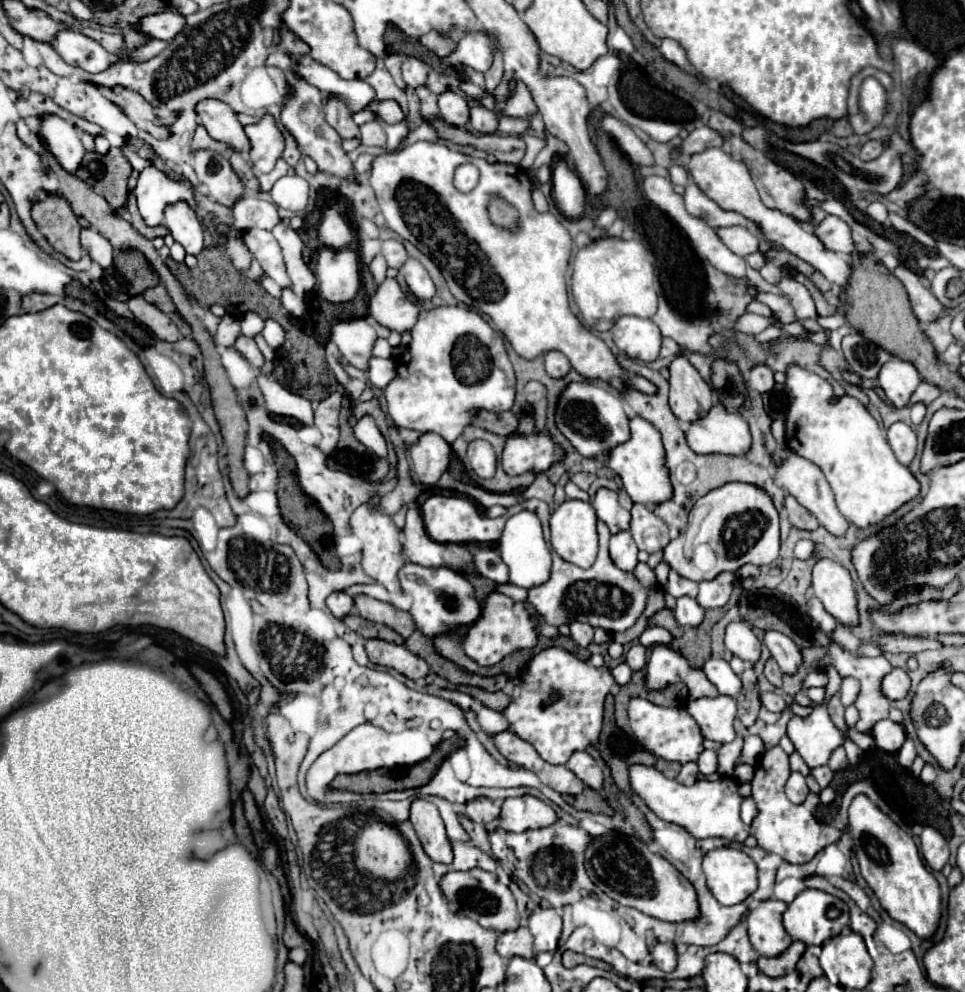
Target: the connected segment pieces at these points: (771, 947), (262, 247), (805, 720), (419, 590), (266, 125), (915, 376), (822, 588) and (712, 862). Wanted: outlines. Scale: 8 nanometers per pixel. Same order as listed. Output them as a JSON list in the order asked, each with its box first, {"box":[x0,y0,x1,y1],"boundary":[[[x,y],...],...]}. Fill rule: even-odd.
[{"box":[748,900,792,956],"boundary":[[[764,900],[748,914],[748,938],[754,950],[760,956],[776,956],[782,954],[792,938],[782,926],[782,914],[786,912],[786,904],[778,900]]]},{"box":[242,228,292,288],"boundary":[[[248,228],[248,230],[242,230],[242,238],[248,250],[252,252],[252,256],[262,266],[264,274],[270,276],[280,288],[290,288],[292,282],[286,274],[286,264],[282,260],[280,246],[272,236],[272,232],[260,230],[260,228]]]},{"box":[788,702,844,768],"boundary":[[[826,702],[816,704],[808,716],[792,716],[788,738],[810,768],[828,764],[830,752],[844,742],[844,736],[828,716]]]},{"box":[400,564,480,636],"boundary":[[[406,564],[400,570],[400,584],[406,594],[412,596],[410,614],[416,622],[416,628],[424,634],[438,636],[444,632],[444,624],[474,624],[480,618],[480,602],[476,598],[476,590],[472,582],[448,568],[426,568],[420,564]]]},{"box":[244,114,284,174],"boundary":[[[266,114],[260,122],[256,122],[252,126],[244,126],[244,132],[250,140],[248,156],[250,156],[252,168],[262,174],[270,172],[284,150],[284,138],[282,138],[282,132],[278,130],[274,118],[270,114]]]},{"box":[878,358,922,408],"boundary":[[[898,358],[888,360],[878,374],[878,384],[894,408],[906,406],[920,382],[922,378],[918,370],[910,362]]]},{"box":[812,560,858,626],"boundary":[[[818,560],[812,570],[812,594],[844,626],[858,626],[858,600],[850,572],[834,560]]]},{"box":[702,848,758,904],"boundary":[[[716,848],[702,862],[708,888],[724,904],[740,904],[758,888],[758,870],[754,860],[736,848]]]}]

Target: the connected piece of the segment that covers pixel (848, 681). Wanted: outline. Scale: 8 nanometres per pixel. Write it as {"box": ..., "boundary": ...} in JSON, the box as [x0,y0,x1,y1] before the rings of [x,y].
{"box":[840,678,860,706],"boundary":[[[844,678],[844,680],[842,680],[840,698],[842,698],[842,704],[844,704],[844,706],[854,704],[856,698],[858,698],[858,692],[860,692],[860,682],[858,682],[856,678]]]}

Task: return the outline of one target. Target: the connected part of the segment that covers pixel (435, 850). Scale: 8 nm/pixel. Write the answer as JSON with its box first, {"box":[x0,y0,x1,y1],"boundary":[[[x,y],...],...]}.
{"box":[410,798,452,864],"boundary":[[[416,798],[410,806],[410,822],[424,846],[424,852],[434,860],[448,864],[452,862],[452,846],[444,830],[444,822],[436,806],[424,798]]]}

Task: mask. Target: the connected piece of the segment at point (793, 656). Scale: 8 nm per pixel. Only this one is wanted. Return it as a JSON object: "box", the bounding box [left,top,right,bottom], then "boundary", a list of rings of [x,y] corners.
{"box":[764,630,802,676],"boundary":[[[768,630],[764,636],[764,642],[766,642],[770,654],[774,656],[774,660],[778,662],[778,666],[784,674],[792,676],[798,672],[798,668],[802,664],[802,652],[792,638],[788,638],[780,632]]]}

